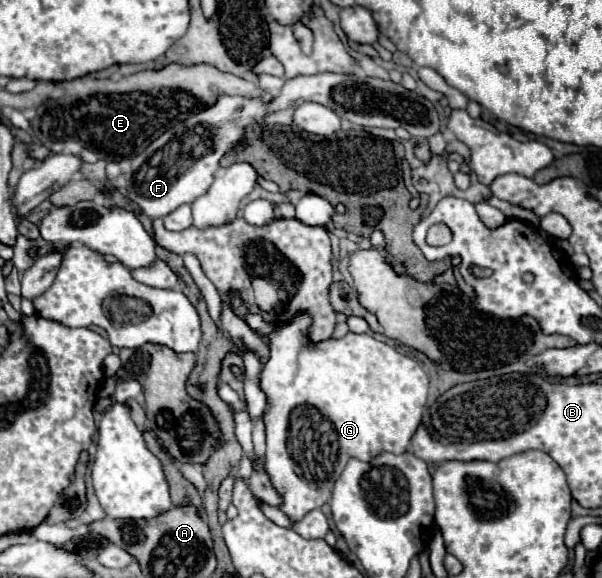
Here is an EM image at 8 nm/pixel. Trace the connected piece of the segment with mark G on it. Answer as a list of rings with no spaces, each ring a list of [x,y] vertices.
[[[231,293],[233,309],[243,315],[255,331],[271,345],[271,359],[263,365],[261,387],[267,395],[267,473],[271,481],[283,495],[283,513],[289,519],[301,519],[307,511],[319,509],[331,497],[331,487],[339,479],[347,459],[357,457],[361,461],[373,459],[381,451],[405,453],[411,435],[421,423],[423,405],[427,401],[429,377],[421,365],[395,351],[391,345],[377,341],[371,335],[347,333],[343,339],[327,339],[321,343],[311,343],[307,331],[311,325],[309,315],[297,315],[291,323],[271,327],[259,319],[259,315],[249,313],[241,299]]]

